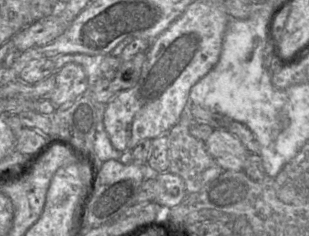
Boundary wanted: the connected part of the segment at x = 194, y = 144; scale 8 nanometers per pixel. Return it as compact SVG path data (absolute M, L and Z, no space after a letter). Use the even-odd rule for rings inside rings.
M188 106L187 112L168 133L169 171L183 179L187 193L200 191L223 172L223 169L208 153L205 142L191 135L190 127L193 121L194 118Z

